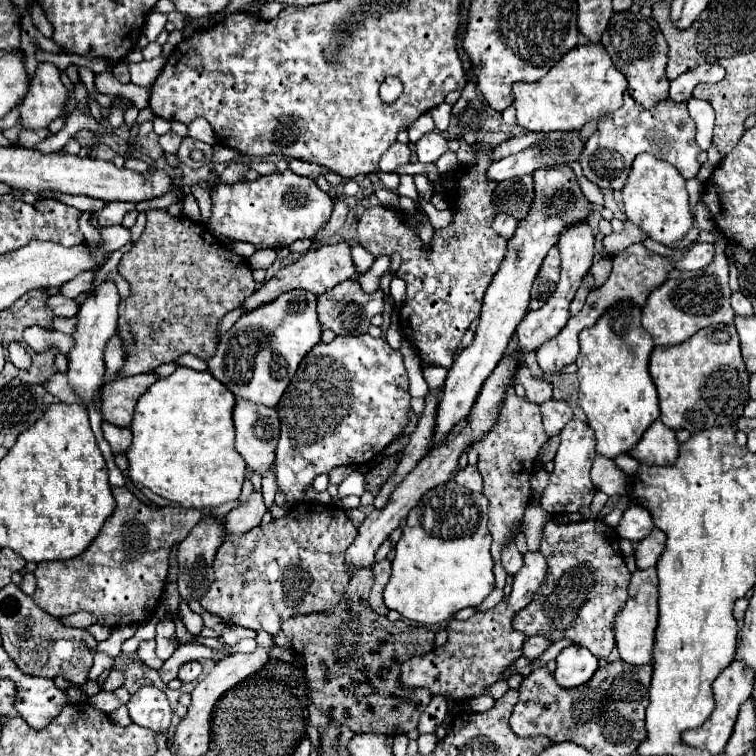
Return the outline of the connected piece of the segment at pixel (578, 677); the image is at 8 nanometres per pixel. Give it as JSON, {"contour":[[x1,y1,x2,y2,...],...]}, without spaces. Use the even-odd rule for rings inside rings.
{"contour":[[571,645,571,647,565,647,557,657,555,679,561,687,571,689,587,683,587,679,591,679,597,667,599,667,597,657,589,649]]}

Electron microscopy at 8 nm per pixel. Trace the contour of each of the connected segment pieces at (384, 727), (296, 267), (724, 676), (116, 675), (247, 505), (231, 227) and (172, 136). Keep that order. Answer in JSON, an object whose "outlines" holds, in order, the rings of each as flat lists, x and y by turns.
{"outlines":[[[359,569,353,573,343,599,331,611,293,615,283,619,281,629,293,641,295,655,305,659,305,671,309,679,311,701,339,725,349,727,353,733,383,733,389,737,409,733,417,727,419,715,431,701,427,689,401,689,399,687,399,667,413,655,425,655,435,647,435,633,423,625,409,625,405,621,391,623,387,617,379,617,369,607,369,591,373,585,371,569]],[[345,241,329,245,329,247,319,247,317,251,307,251,295,263,283,267,273,279,269,279,263,287,259,287,249,299,245,299,243,311,247,313,247,311,253,311,255,307,263,307,263,305,275,301,279,295,293,291,293,289,305,289,315,295,323,295,323,293,331,291,337,283,349,279,353,273,355,273,355,267,353,267,353,259,351,259,351,247]],[[737,659,729,663,727,669,723,669,715,683,713,683,713,699,715,699,715,711,711,713,711,717,707,719,707,723,703,723,703,727,697,727,697,729,691,729,691,731,685,731,681,735,683,743,691,745,691,747,697,747,697,749,707,749,711,755,717,755,725,749,729,737,731,737,731,731,733,731,733,725,735,725,735,719,737,719,737,713,739,713,739,707,743,705,745,699,751,697,753,693,753,681,755,677,751,675,751,671,747,671,747,667,743,667,743,663,739,663]],[[111,669,111,673,109,673,109,677,107,677,103,689,105,689,105,691,113,691,113,689,121,687,123,681,125,681,125,673,123,673,121,669]],[[253,491,245,503,241,503,237,509,227,513,225,531,235,533,235,535,245,533,245,531,257,527,265,513,267,513,267,505,263,503,263,493]],[[291,169,259,177,257,181,239,181,233,185,219,183,211,187,211,217,209,231,219,237,247,241,255,249,279,249,297,239,313,239,329,221,333,201,323,193,313,179,299,177]],[[169,131,169,133,165,133,165,135,159,137,159,145,161,145,161,149,165,153,177,153,179,143,181,143,181,137,177,133,173,133,173,131]]]}

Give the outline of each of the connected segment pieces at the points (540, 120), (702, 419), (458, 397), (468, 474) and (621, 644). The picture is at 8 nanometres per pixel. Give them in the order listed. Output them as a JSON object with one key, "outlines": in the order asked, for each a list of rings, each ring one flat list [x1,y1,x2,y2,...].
{"outlines":[[[587,43,573,47,563,59,539,81,535,83,513,83,513,107,517,109,517,123,527,131,579,131,587,121,597,121,603,115,609,115,619,105,623,105,623,91,627,89,625,75,611,63,607,51,601,43]],[[711,325,697,331,691,339,679,345,655,347,649,359,649,373,659,393,661,421,673,431,687,429,689,433,695,433,711,425,731,425,743,415,743,409,749,401,749,375,743,367,743,359,739,353,739,335,735,331,735,325]],[[569,165,537,169,533,173,533,181,535,181,533,185,535,197,533,197,531,211,527,213,523,221,519,221,515,235,509,239,505,259,483,297,483,307,481,307,479,327,475,329,475,339,465,351,461,351,455,357,455,363,449,369,443,395,441,395,441,403,439,403,439,413,437,413,435,445,439,445,449,435,455,423,467,417,485,379,491,375,491,371,497,367,497,363,505,355,509,339,513,337,519,321,529,311,529,291,539,273,539,267,543,265,547,251,557,245,563,227,573,227,575,223,583,223,589,217,591,203,583,195,579,181]],[[467,465,465,469,457,471,455,481,459,485,467,487,469,491,481,491,481,487,483,487,483,479,481,479,481,475,479,475,479,471,477,471,475,465]],[[655,567,635,571,631,575,627,605,617,615,617,621,615,621,617,649,621,653,621,659,631,663,631,665,645,665,645,663,651,663,651,659,653,659,655,629,657,629,657,617,659,617,657,597,659,597,659,589,657,589,657,571,655,571]]]}

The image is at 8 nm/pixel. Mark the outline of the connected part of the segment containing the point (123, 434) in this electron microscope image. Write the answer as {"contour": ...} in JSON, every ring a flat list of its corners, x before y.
{"contour":[[107,421,101,423,101,429,103,429,103,437,105,441,109,443,111,451,115,453,123,453,129,445,131,445,131,431,125,429,125,427,115,427]]}

